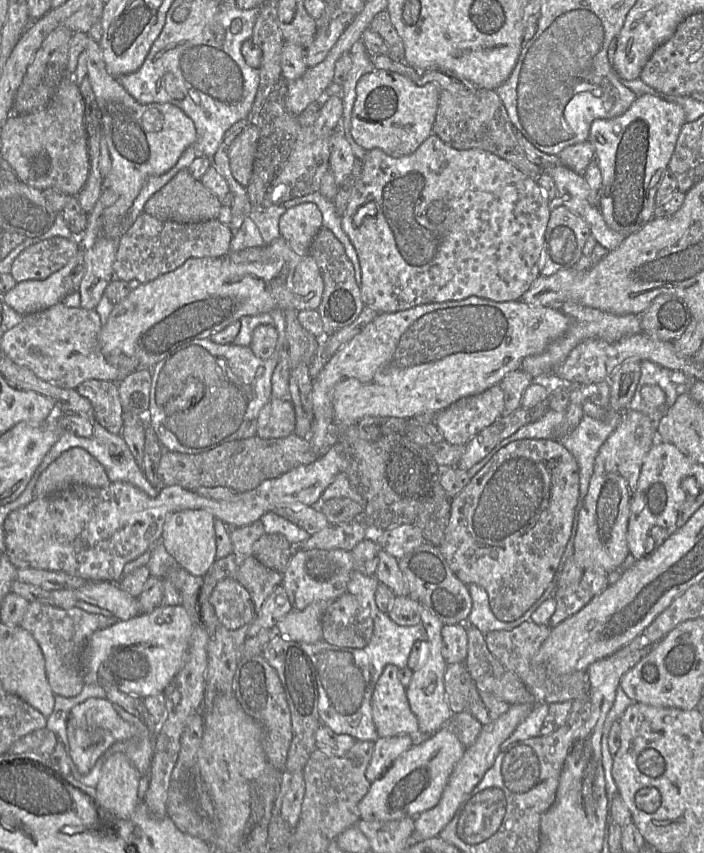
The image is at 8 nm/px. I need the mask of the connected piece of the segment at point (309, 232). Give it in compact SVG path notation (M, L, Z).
M303 202L288 208L279 219L281 236L300 254L308 253L309 246L322 226L322 213L313 202Z

